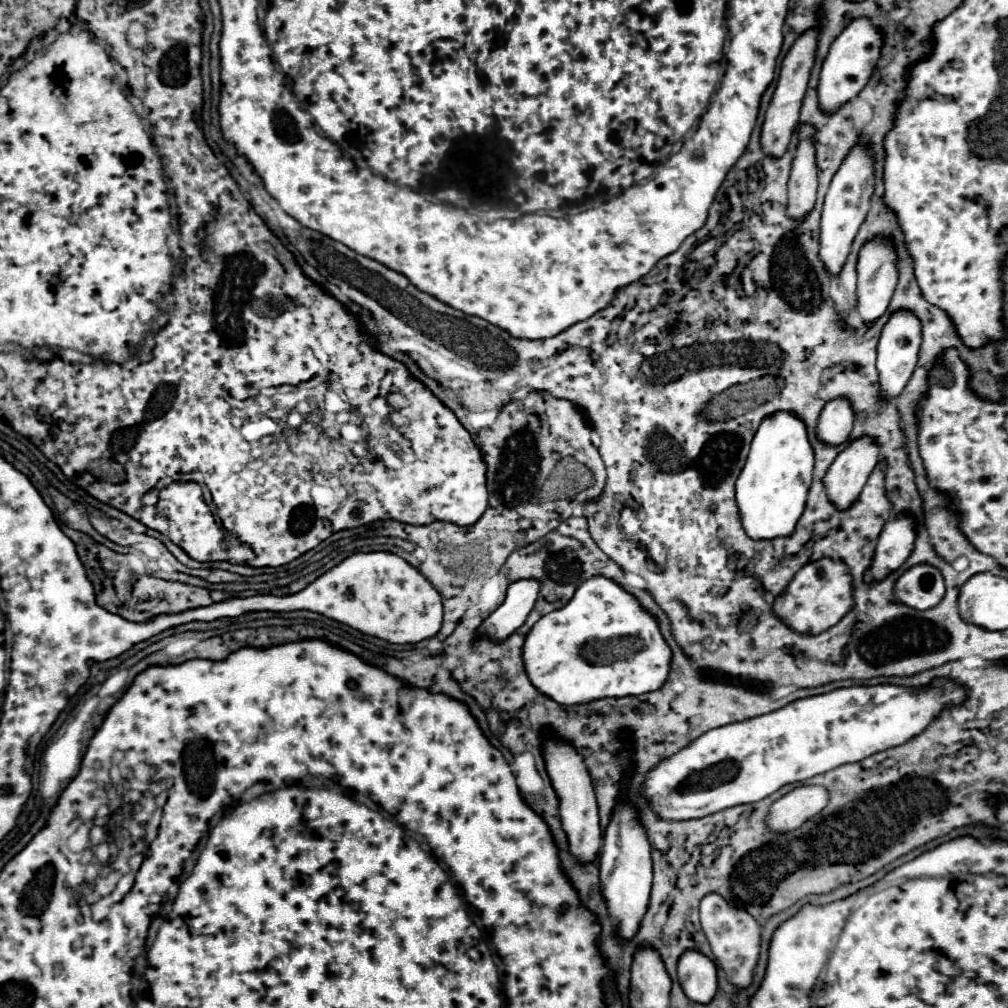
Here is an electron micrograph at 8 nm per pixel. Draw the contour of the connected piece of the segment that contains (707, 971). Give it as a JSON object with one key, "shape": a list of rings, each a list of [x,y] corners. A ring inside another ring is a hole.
{"shape":[[[686,951],[678,961],[678,981],[688,999],[696,1003],[710,1003],[716,995],[716,967],[696,951]]]}

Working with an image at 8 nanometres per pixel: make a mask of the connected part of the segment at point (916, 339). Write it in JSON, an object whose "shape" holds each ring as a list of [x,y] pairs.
{"shape":[[[908,311],[894,313],[890,317],[890,321],[884,325],[882,337],[880,337],[880,347],[878,347],[878,373],[880,373],[878,385],[880,385],[880,395],[886,401],[894,401],[902,393],[902,389],[906,387],[908,379],[912,377],[912,371],[918,361],[920,341],[922,341],[920,321]]]}

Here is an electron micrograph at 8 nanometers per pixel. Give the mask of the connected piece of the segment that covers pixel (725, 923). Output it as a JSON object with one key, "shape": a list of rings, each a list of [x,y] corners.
{"shape":[[[710,893],[700,901],[700,923],[712,947],[712,953],[724,969],[728,981],[736,989],[748,987],[752,983],[752,975],[760,957],[760,925],[756,923],[756,919],[744,909],[728,905],[720,895]]]}

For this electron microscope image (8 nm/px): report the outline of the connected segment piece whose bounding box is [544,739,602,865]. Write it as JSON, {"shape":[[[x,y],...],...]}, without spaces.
{"shape":[[[546,739],[544,759],[546,759],[548,775],[560,799],[560,819],[562,819],[562,829],[568,835],[570,853],[576,857],[580,865],[588,865],[598,859],[598,853],[602,849],[602,829],[598,825],[598,805],[596,805],[596,795],[594,795],[594,787],[590,781],[590,773],[584,765],[582,755],[566,741]]]}

